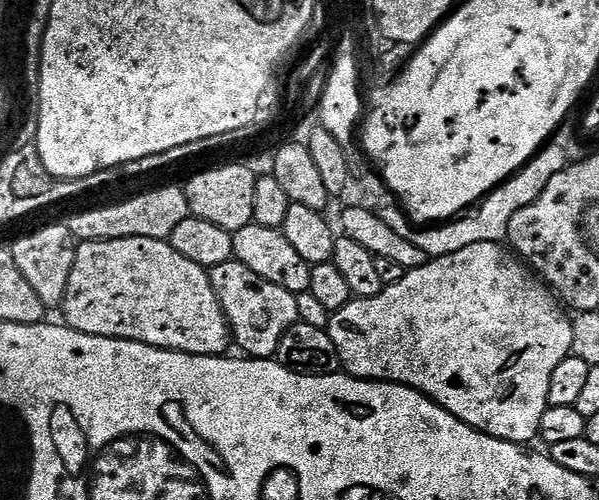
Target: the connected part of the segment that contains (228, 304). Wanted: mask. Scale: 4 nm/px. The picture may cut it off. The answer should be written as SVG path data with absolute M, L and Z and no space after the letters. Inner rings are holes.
M237 259L223 262L223 266L208 269L209 281L215 290L217 300L221 304L223 314L229 323L231 340L242 348L249 358L267 360L276 357L277 347L293 324L298 323L296 295L283 286L275 286L275 282L267 282L267 278L259 278L255 270L247 270Z

